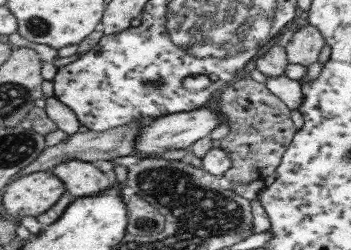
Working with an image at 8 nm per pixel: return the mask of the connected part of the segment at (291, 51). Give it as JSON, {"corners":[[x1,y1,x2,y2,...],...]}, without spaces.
{"corners":[[304,23,298,28,293,26,291,39,284,47,286,60,293,65,311,65,311,63,315,63,321,47,325,44,319,31,308,23]]}

